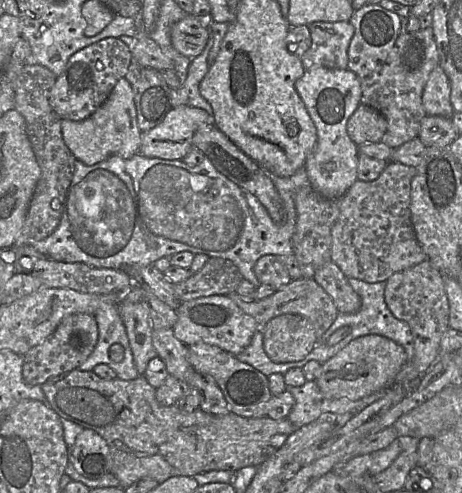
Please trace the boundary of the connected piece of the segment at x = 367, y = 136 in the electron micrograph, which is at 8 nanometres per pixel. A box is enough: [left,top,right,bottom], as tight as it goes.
[347,103,387,145]

